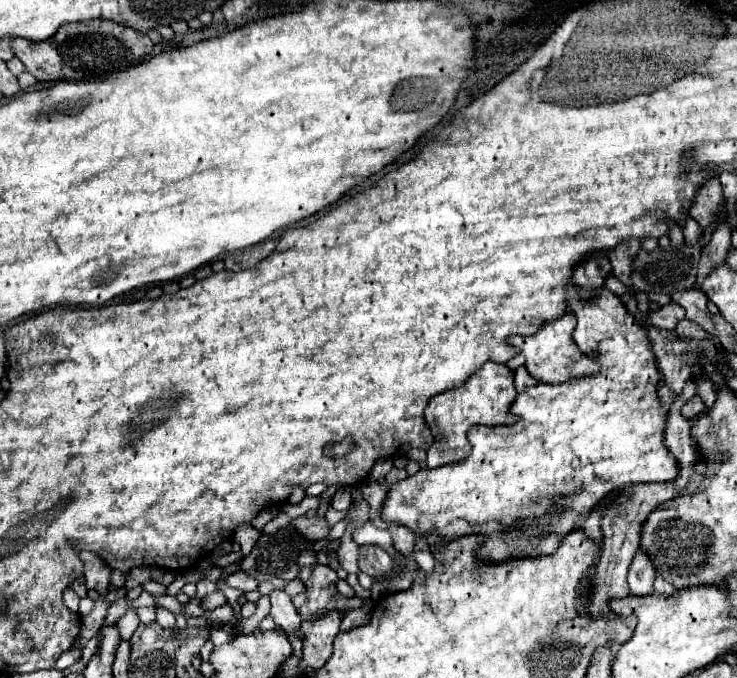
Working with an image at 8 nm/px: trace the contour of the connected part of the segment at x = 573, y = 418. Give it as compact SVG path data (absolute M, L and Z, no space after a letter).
M567 287L569 309L577 315L573 333L581 351L601 363L601 371L591 377L577 377L561 385L535 385L519 393L510 409L521 419L503 427L471 427L467 437L473 445L463 463L437 469L421 469L419 473L395 483L383 507L383 519L399 521L413 531L439 533L441 543L463 535L483 535L485 543L477 549L483 561L509 561L519 557L549 555L559 541L579 527L581 519L607 493L619 485L633 483L665 483L679 477L679 463L665 445L667 409L657 397L661 373L651 351L647 329L625 309L621 299L609 289L601 289L599 297L581 301L577 287Z

